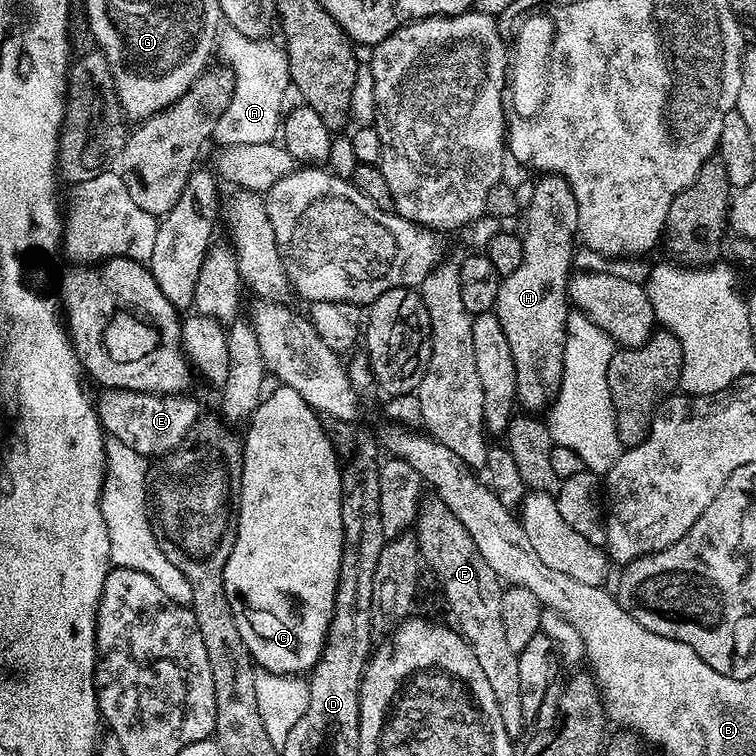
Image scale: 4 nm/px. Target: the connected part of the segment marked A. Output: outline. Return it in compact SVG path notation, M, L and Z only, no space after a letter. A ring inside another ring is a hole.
M235 30L225 31L219 37L218 52L224 55L223 63L232 69L234 90L230 106L226 106L212 131L212 140L217 145L270 144L277 139L282 128L280 107L284 104L284 91L290 88L290 77L285 49L270 41Z

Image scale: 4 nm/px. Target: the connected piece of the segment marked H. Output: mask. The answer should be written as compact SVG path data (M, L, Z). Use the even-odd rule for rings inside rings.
M545 173L537 180L532 203L524 210L526 216L526 234L523 233L522 265L514 273L500 281L498 298L494 313L506 334L516 366L517 401L528 412L540 412L547 409L555 400L561 386L564 369L565 334L568 330L570 301L567 294L568 281L572 276L572 267L576 253L576 233L579 229L578 206L570 184L560 175Z

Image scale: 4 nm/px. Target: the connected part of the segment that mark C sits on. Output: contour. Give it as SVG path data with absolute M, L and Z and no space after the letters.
M276 386L261 399L260 407L254 413L254 421L249 427L251 433L250 457L248 474L244 479L244 501L240 504L240 513L236 515L236 541L234 550L224 567L224 593L230 602L230 610L234 614L234 622L238 622L238 630L242 633L242 642L250 650L252 659L265 672L282 672L285 674L308 674L318 662L318 658L324 649L324 639L328 633L328 627L334 614L334 602L336 601L336 587L338 576L342 566L342 546L344 545L344 531L342 530L342 471L341 457L336 455L334 446L324 429L323 419L316 409L298 394L298 390Z

